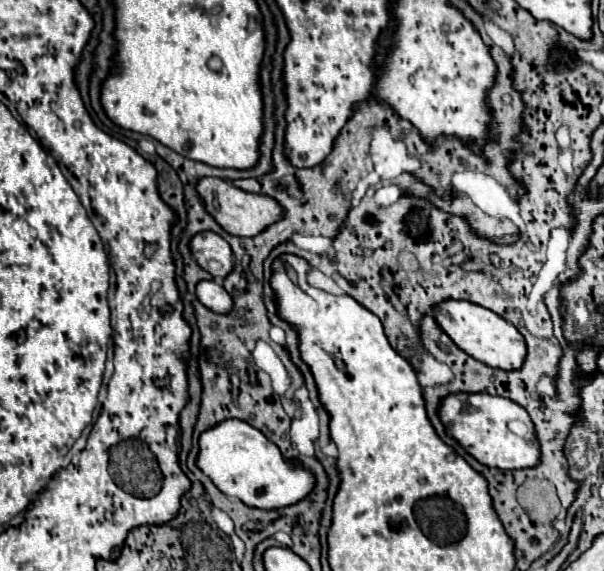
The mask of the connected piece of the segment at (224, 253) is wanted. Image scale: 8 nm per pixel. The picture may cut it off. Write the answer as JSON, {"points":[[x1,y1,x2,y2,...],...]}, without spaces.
{"points":[[206,231,198,233,192,243,192,253,194,259,202,269,206,269,214,279,224,279,232,273,234,269,234,253,230,245,216,233]]}

